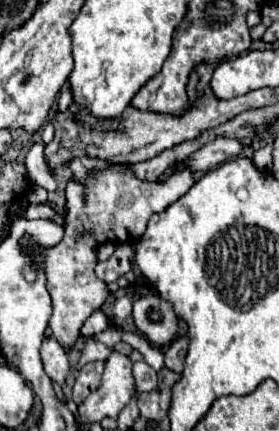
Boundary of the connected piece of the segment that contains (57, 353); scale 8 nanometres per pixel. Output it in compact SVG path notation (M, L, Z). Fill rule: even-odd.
M49 336L49 338L43 340L41 360L43 360L43 368L45 368L47 376L63 386L65 380L67 380L67 376L69 376L71 366L69 366L69 360L67 360L65 348L53 336Z

